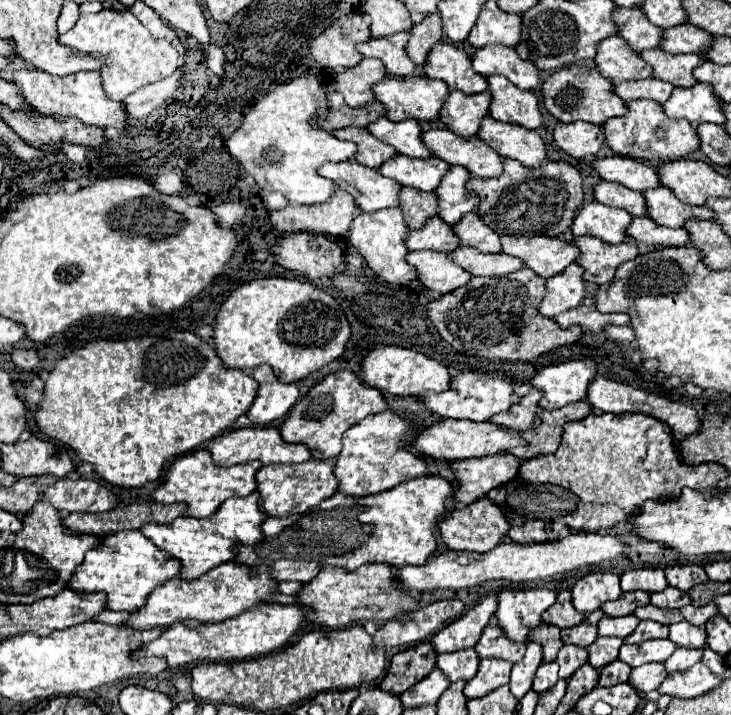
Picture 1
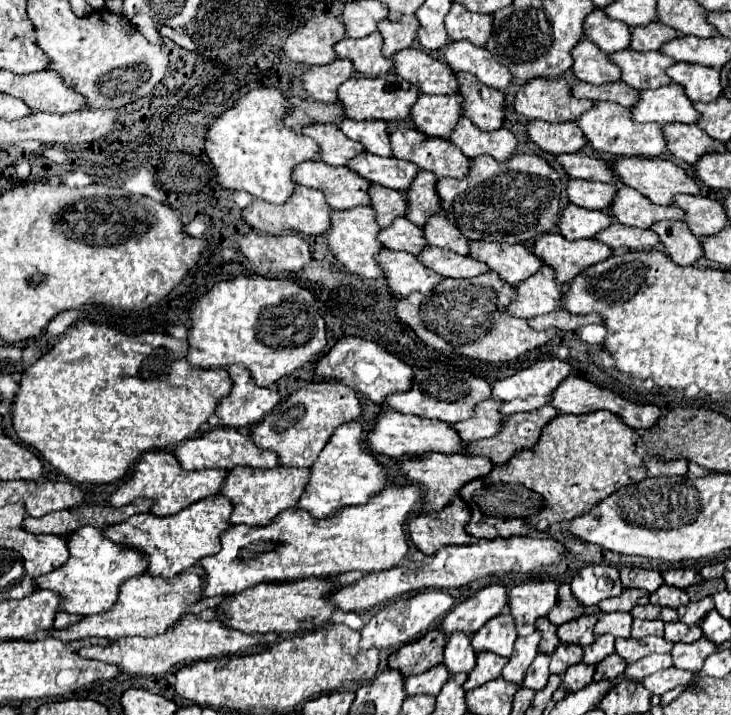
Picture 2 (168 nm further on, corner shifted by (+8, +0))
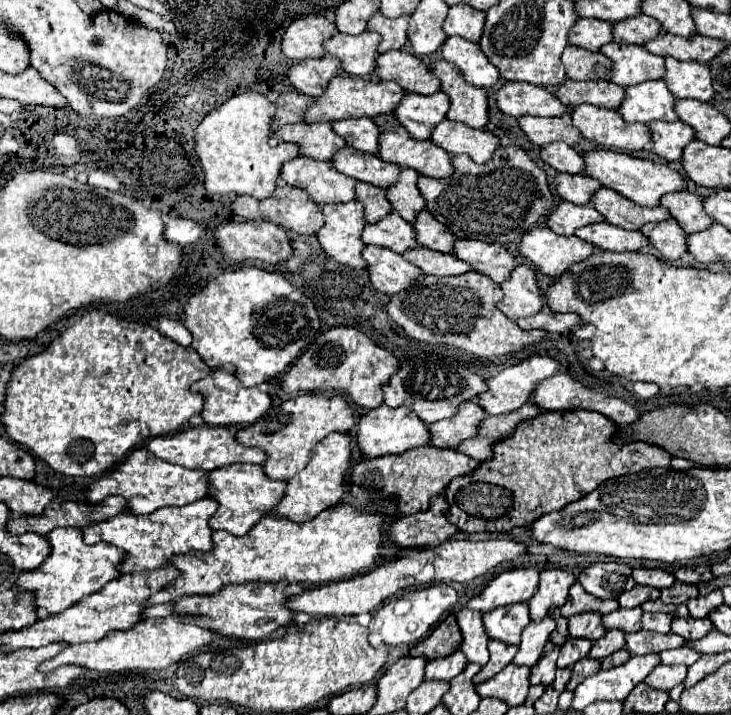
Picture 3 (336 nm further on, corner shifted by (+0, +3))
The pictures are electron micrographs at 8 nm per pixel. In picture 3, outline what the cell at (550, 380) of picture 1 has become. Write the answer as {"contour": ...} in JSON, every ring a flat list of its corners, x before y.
{"contour":[[533,355,529,359,525,359,519,365,507,367,505,371,501,371,497,377,487,379,489,389,485,393,481,393,479,397,475,397,475,401,489,413,489,415,501,415,501,413,511,413,513,409,519,409,521,405,525,405,527,401,531,401,533,389,545,381,547,377,553,377,559,373,559,361,547,355]]}

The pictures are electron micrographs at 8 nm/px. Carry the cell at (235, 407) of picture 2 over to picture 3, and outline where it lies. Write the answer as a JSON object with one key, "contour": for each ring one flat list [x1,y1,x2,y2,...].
{"contour":[[223,365,219,369,215,369,213,377,205,377,197,383,193,383,193,391,199,391,205,395,205,407,201,411,201,417,209,423,209,425,245,425,245,423,255,423,257,419,261,419,261,415,265,415,273,403,271,395,257,389,257,387,245,387,241,385,241,381,237,381,235,377,235,369,233,365]]}

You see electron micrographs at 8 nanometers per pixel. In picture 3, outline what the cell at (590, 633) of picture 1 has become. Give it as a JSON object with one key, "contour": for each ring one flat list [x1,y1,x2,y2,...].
{"contour":[[579,613,569,619,569,635,589,641,601,639,605,635,605,627,601,625,601,613]]}

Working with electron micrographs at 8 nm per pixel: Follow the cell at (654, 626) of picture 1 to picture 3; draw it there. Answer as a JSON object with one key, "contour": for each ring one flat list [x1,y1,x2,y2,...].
{"contour":[[643,613,643,629,645,631,669,633,671,621,673,621,673,615,669,615,669,613]]}

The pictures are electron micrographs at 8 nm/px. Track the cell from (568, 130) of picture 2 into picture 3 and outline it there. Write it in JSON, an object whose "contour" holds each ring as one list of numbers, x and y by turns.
{"contour":[[571,115,563,117,521,117,519,127,527,133,533,145,549,145,553,141,565,141,575,145,581,139,581,131,573,125]]}

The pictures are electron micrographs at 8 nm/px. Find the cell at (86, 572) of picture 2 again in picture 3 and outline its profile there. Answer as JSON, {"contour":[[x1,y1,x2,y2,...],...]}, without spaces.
{"contour":[[77,527,55,529,47,535,47,539,51,541,51,555,41,567,21,573,17,585,19,589,37,593,37,605,45,607,53,615,73,607,77,601,81,601,81,597,97,593,99,589,103,589,105,583,121,575,119,565,121,559,125,559,125,551,117,549,115,545,105,545,105,543,85,545,85,541,81,539,81,529]]}

